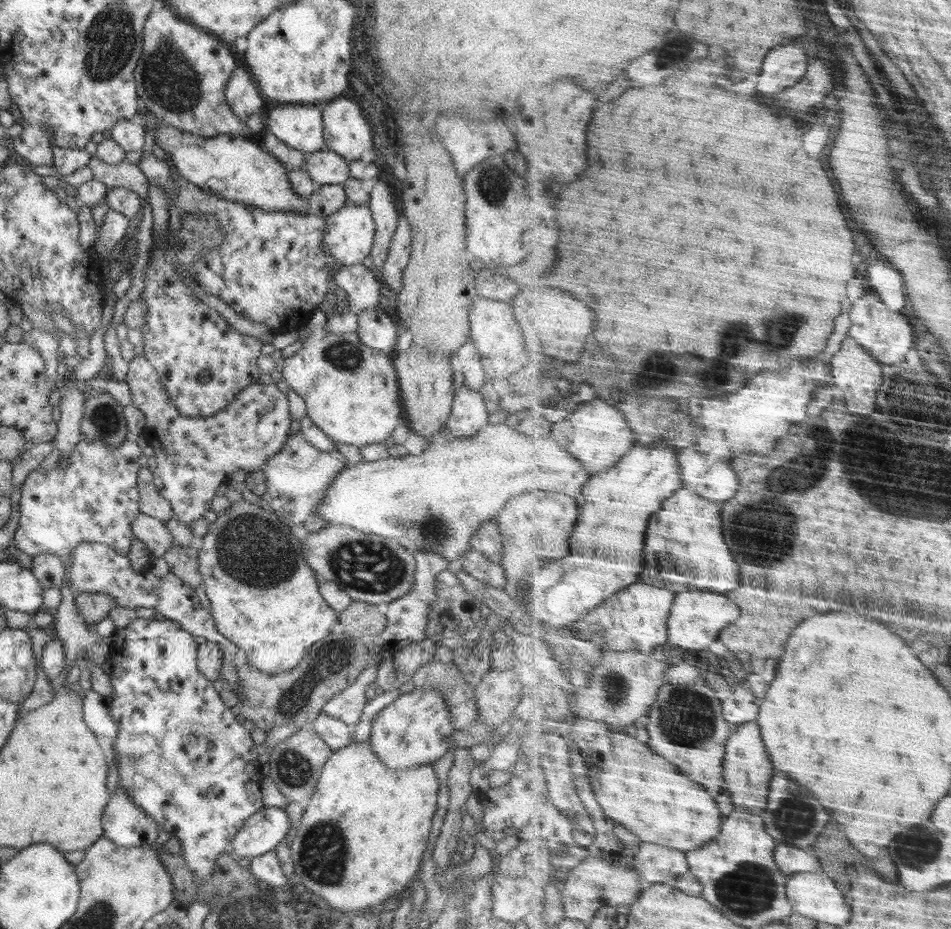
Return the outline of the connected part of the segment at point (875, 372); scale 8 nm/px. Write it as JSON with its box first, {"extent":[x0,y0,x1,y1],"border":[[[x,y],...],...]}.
{"extent":[834,336,884,414],"border":[[[851,336],[842,345],[841,350],[834,354],[834,384],[852,413],[872,414],[876,410],[878,389],[884,384],[884,366],[860,341]]]}

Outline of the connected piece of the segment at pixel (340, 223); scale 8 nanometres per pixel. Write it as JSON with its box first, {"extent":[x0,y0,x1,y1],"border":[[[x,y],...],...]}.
{"extent":[324,204,375,266],"border":[[[347,204],[345,208],[332,213],[324,220],[326,224],[324,249],[338,259],[340,266],[360,264],[370,255],[372,245],[375,244],[375,221],[367,207]]]}

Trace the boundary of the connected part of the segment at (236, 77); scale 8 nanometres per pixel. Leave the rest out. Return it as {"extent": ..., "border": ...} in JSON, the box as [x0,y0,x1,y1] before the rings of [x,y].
{"extent":[225,66,264,121],"border":[[[238,66],[230,75],[225,95],[228,105],[242,121],[245,121],[248,115],[258,111],[258,108],[264,104],[252,73]]]}

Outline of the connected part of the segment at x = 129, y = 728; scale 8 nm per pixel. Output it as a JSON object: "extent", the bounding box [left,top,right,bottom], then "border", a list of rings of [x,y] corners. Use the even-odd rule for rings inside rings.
{"extent":[107,613,265,883],"border":[[[142,613],[136,619],[132,619],[126,628],[117,629],[111,636],[109,642],[108,664],[110,664],[110,676],[112,684],[112,698],[107,699],[107,704],[113,717],[118,722],[120,730],[114,737],[112,749],[117,754],[118,761],[119,786],[123,786],[124,791],[134,799],[134,803],[138,803],[138,807],[142,807],[148,815],[156,819],[156,823],[160,830],[170,832],[171,836],[180,839],[183,850],[180,853],[181,858],[188,863],[188,868],[194,871],[194,881],[196,883],[204,883],[204,880],[213,880],[216,871],[216,860],[219,856],[226,852],[232,838],[238,834],[238,830],[246,824],[246,820],[250,818],[256,811],[264,807],[262,803],[262,793],[260,792],[260,783],[265,778],[261,773],[258,758],[261,749],[257,746],[250,735],[250,731],[246,730],[243,721],[231,712],[222,701],[220,693],[213,687],[213,682],[202,675],[197,666],[198,646],[192,634],[186,632],[180,624],[173,620],[164,619],[158,616]]]}

